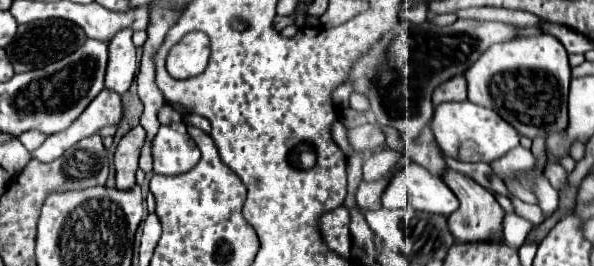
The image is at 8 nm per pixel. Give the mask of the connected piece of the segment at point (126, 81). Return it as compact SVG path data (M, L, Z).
M120 30L110 42L106 88L124 94L136 76L136 48L132 44L132 30Z

